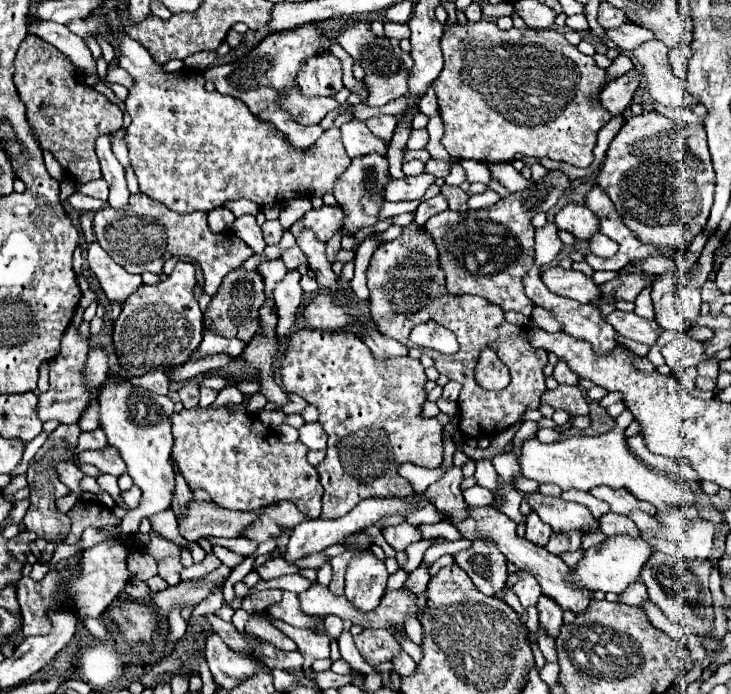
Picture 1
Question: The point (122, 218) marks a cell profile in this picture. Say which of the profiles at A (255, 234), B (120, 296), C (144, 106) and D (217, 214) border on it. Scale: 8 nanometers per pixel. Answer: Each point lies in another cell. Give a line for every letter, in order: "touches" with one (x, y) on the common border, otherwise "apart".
A: touches (243, 241)
B: touches (115, 260)
C: touches (171, 208)
D: touches (211, 228)

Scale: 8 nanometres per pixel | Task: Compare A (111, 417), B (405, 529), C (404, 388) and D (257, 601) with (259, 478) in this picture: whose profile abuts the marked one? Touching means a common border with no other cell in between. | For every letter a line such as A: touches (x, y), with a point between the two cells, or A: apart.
A: touches (173, 441)
B: apart
C: touches (322, 490)
D: apart

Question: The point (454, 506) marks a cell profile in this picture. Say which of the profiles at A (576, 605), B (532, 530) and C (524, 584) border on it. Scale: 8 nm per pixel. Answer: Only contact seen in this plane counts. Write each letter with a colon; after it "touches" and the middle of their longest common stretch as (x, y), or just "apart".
A: touches (465, 516)
B: apart
C: apart

